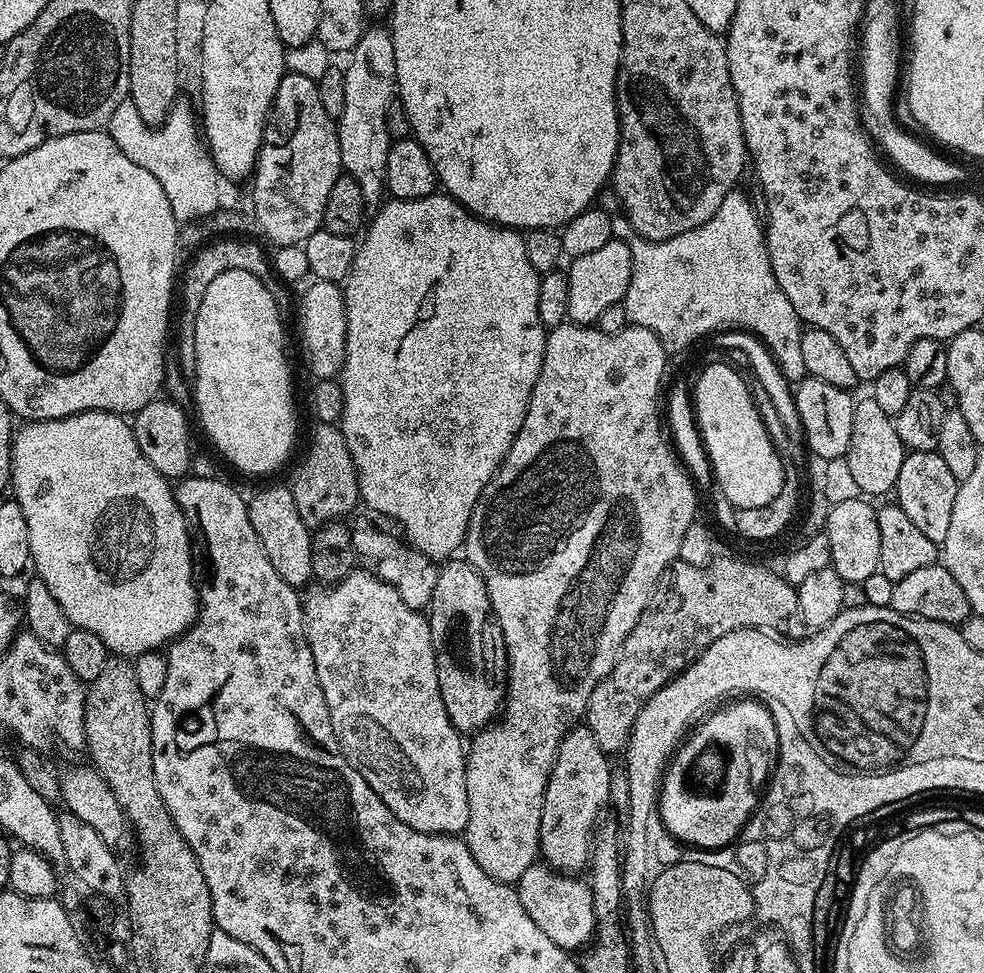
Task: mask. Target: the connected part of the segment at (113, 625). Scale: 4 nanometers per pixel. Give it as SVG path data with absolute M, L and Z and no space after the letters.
M79 412L57 420L34 420L21 423L12 437L10 492L16 504L22 506L22 514L26 516L26 530L32 555L30 564L33 569L36 567L35 575L46 586L46 590L54 594L54 602L58 602L58 606L62 608L73 628L90 630L90 634L98 634L98 638L102 638L109 653L125 658L135 658L141 656L143 652L163 649L179 638L196 621L196 613L200 611L200 601L198 580L192 577L193 533L190 531L190 522L178 506L169 477L154 470L154 466L150 466L150 462L142 454L134 438L131 423L123 415L115 412Z

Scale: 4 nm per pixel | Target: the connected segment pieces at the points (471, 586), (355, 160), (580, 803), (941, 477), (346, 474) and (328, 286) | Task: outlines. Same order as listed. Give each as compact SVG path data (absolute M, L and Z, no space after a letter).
M449 559L437 571L432 603L426 615L432 631L438 686L442 690L446 714L450 714L450 722L457 732L475 734L501 715L508 695L508 655L504 635L480 571L467 559Z
M365 27L361 34L360 41L356 44L355 48L351 49L350 56L352 61L349 62L348 68L343 69L344 85L346 86L346 102L342 106L342 114L338 117L338 146L340 147L340 166L347 175L354 178L354 182L358 182L358 186L362 190L362 198L365 205L369 209L379 209L382 201L386 196L386 158L388 157L388 149L390 147L390 137L386 130L386 118L388 111L394 107L394 93L396 92L396 67L394 66L394 42L392 41L392 33L387 27L384 28L370 28Z
M573 726L564 733L546 786L540 823L540 856L549 868L565 874L580 874L587 869L588 853L597 831L596 819L612 792L612 768L608 760L609 753L594 742L594 734L588 727Z
M909 451L902 462L902 471L898 473L898 482L894 489L895 503L910 517L910 522L930 538L937 546L943 545L950 530L950 513L954 510L954 498L958 481L954 474L942 462L939 452Z
M317 423L315 427L312 441L308 444L308 453L293 470L290 481L294 506L298 506L298 514L302 514L302 522L306 522L310 530L343 521L344 515L354 511L356 504L358 508L361 503L356 467L350 458L346 438L335 424Z
M313 279L308 286L300 300L300 317L296 320L296 328L300 331L300 352L316 380L331 380L339 377L346 354L344 294L341 285L334 282Z

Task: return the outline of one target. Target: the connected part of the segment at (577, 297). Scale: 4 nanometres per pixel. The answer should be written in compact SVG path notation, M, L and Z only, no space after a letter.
M614 238L606 242L591 254L582 254L571 261L566 268L568 277L568 320L573 324L592 326L599 321L600 316L610 306L621 303L630 286L632 273L632 246L631 243Z

